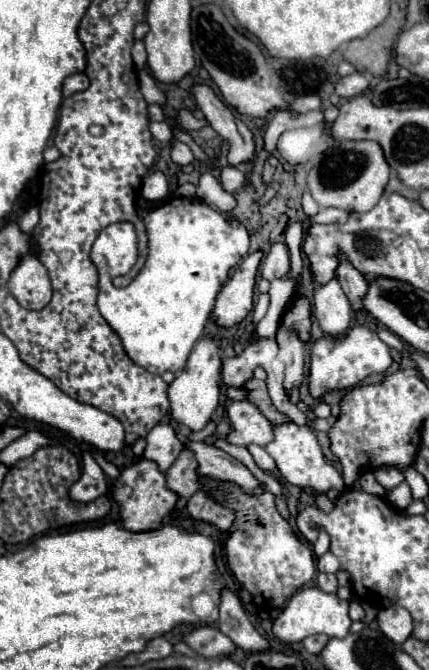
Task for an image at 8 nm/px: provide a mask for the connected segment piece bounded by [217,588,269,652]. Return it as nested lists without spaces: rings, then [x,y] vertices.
[[[229,588],[221,592],[217,626],[225,636],[229,636],[245,652],[267,652],[269,650],[269,642],[253,628],[239,598]]]

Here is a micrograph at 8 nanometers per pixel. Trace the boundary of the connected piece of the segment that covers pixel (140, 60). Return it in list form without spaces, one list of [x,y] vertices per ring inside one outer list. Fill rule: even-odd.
[[[141,40],[135,42],[133,50],[131,50],[131,56],[133,56],[133,62],[137,66],[137,70],[145,68],[145,62],[147,62],[147,52],[145,52],[145,44]]]

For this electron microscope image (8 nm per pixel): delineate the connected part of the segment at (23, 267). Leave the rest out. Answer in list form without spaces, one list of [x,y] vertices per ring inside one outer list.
[[[23,254],[17,268],[11,272],[7,288],[15,300],[27,310],[41,310],[49,304],[53,288],[45,266],[33,256]]]

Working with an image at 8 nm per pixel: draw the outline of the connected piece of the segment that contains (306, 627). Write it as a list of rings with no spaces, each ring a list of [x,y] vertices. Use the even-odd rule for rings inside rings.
[[[305,586],[287,602],[287,606],[277,616],[277,620],[273,622],[273,634],[279,640],[289,642],[289,644],[301,642],[313,634],[327,634],[329,638],[343,638],[349,634],[349,628],[351,628],[351,618],[347,610],[349,610],[347,600],[341,600],[335,594],[327,594],[319,590],[317,586]]]

